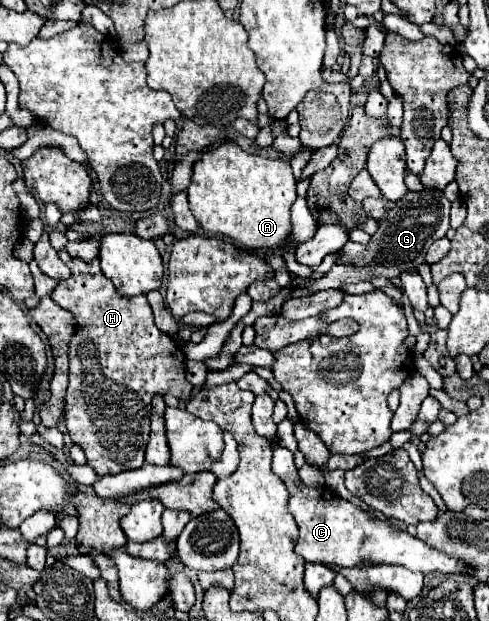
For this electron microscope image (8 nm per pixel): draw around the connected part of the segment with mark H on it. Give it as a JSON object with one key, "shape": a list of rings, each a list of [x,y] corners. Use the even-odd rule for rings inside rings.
{"shape":[[[72,259],[68,263],[72,277],[60,281],[52,291],[52,299],[76,319],[74,335],[70,337],[70,381],[64,399],[64,421],[72,437],[72,443],[80,445],[86,453],[88,465],[98,475],[116,475],[126,469],[138,469],[144,465],[144,451],[150,435],[150,401],[154,395],[174,395],[176,399],[188,399],[194,391],[186,379],[186,357],[182,347],[154,325],[152,309],[146,297],[122,297],[114,283],[100,271],[98,259],[84,263]]]}

